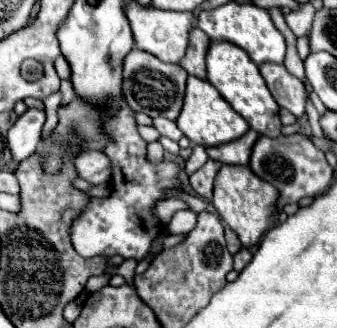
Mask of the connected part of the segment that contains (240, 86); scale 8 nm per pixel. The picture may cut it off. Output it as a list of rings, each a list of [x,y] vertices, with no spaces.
[[[210,41],[206,53],[206,79],[218,89],[218,93],[232,105],[232,109],[242,115],[248,125],[266,137],[280,137],[280,117],[278,117],[278,103],[270,95],[262,75],[258,73],[258,65],[252,63],[248,53],[228,41]]]

